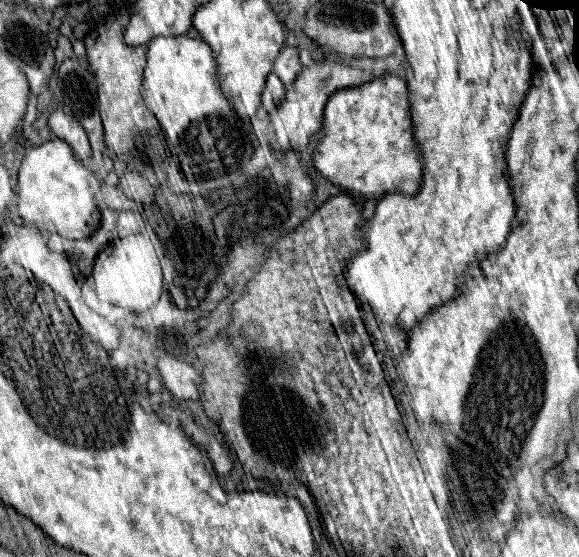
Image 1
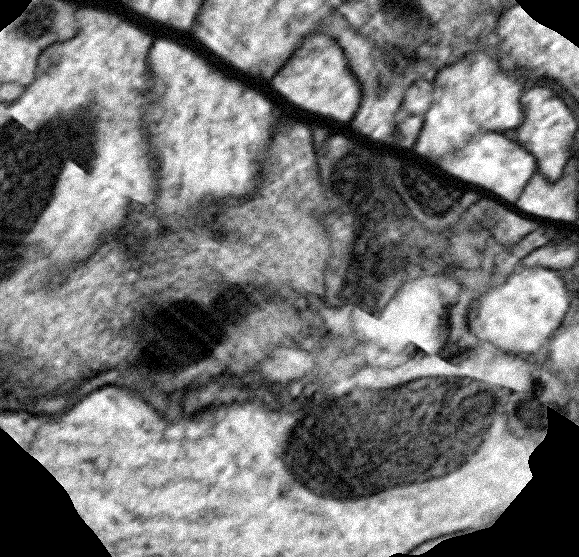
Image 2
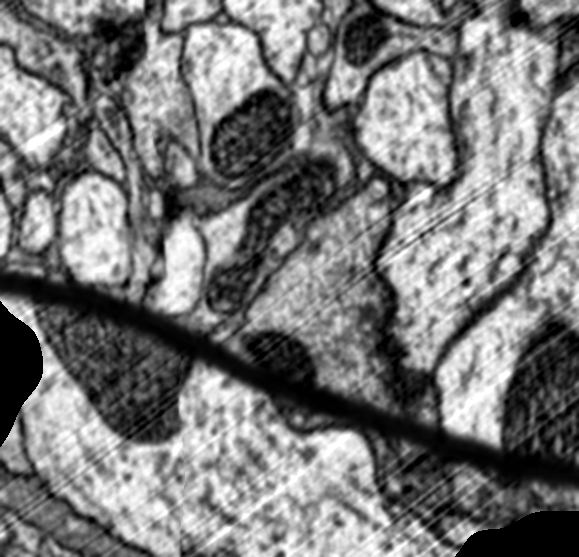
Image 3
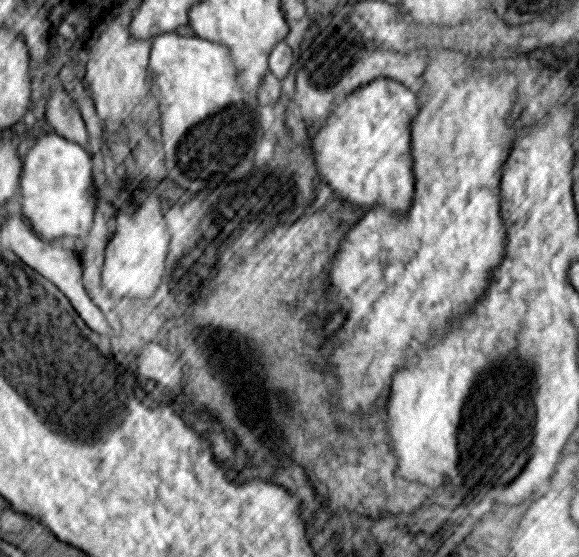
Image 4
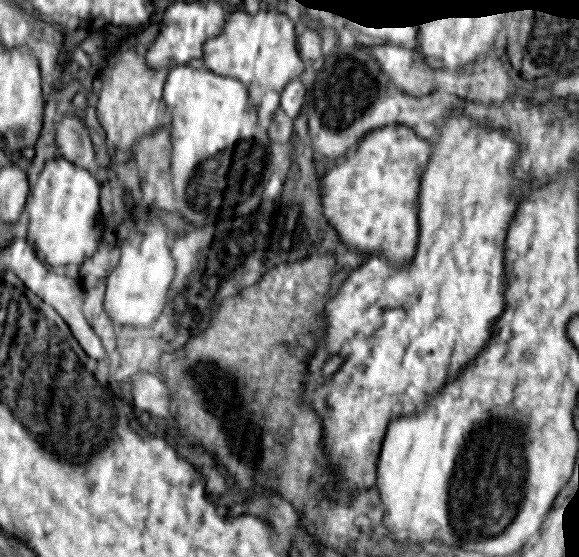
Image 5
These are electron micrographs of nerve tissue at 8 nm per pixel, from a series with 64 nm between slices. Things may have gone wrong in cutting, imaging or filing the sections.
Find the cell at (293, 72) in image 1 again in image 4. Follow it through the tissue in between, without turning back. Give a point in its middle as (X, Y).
(280, 62)

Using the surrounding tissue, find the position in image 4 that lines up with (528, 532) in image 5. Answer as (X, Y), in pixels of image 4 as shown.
(539, 479)

